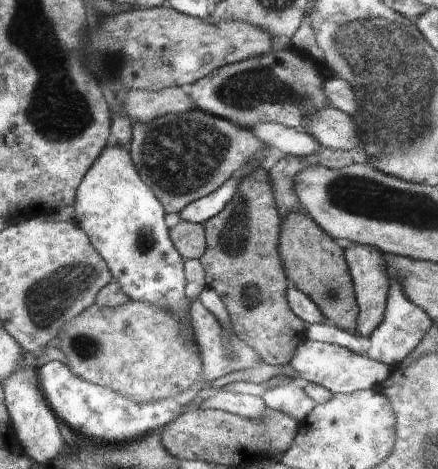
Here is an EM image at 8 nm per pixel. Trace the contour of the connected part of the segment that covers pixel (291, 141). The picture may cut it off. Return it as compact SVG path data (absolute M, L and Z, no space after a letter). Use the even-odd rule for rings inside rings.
M257 122L249 130L263 144L281 151L284 155L309 156L313 152L319 152L319 148L323 148L317 142L317 138L313 138L304 129L288 127L281 123Z

